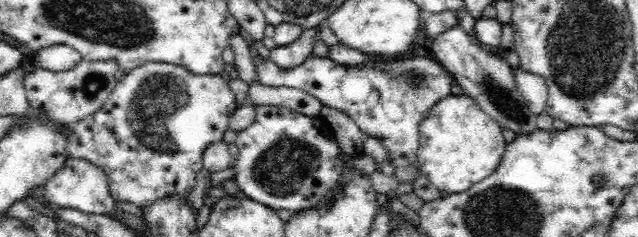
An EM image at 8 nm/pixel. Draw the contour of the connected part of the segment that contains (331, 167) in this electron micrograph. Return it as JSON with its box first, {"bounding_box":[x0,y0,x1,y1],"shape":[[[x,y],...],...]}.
{"bounding_box":[233,106,344,212],"shape":[[[282,106],[256,107],[254,123],[237,131],[233,150],[239,189],[274,210],[299,212],[324,203],[339,184],[344,155],[337,141],[324,134],[319,120]]]}

